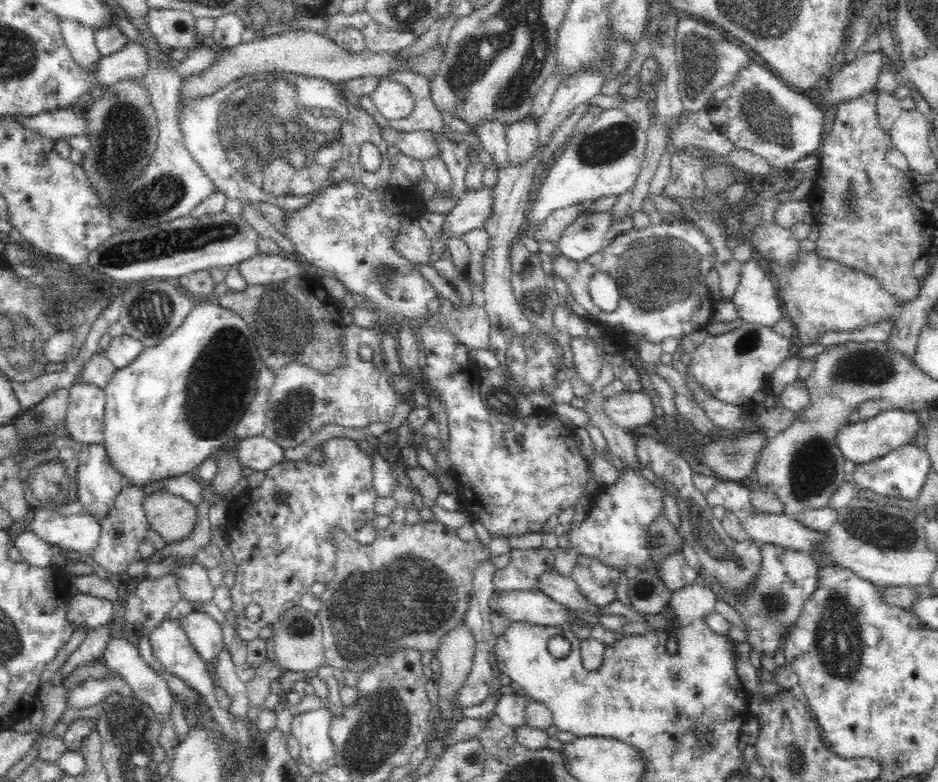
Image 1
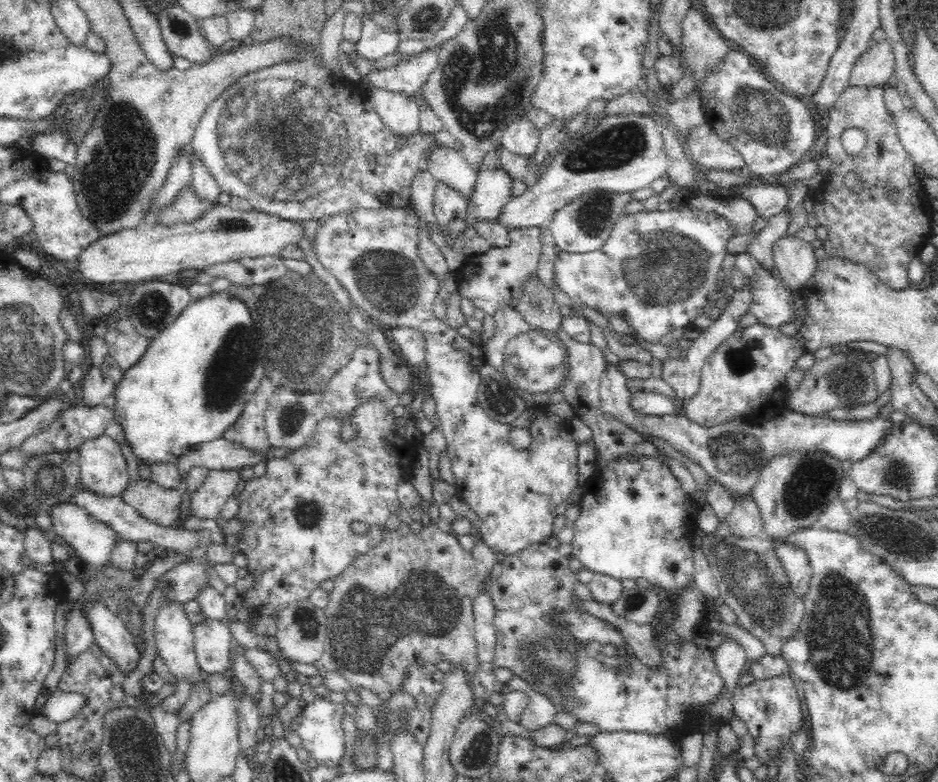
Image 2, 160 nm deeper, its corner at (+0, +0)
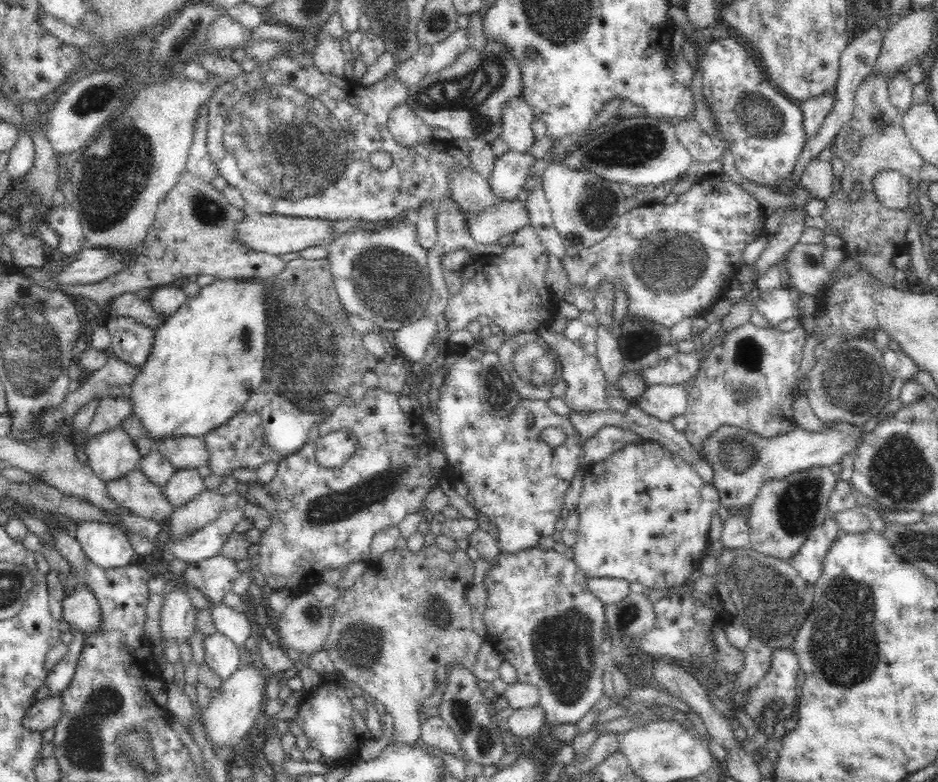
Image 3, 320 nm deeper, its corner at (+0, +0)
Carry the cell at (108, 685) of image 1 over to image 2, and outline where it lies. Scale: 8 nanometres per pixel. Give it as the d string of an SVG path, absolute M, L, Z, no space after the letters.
M59 688L47 693L46 703L36 713L57 724L74 718L86 704L84 695L80 693L64 692Z

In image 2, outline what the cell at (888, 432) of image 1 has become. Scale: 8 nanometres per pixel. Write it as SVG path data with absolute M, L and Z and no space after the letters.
M607 362L599 385L600 411L606 416L616 417L616 421L634 431L666 440L672 448L699 464L710 478L716 479L735 499L750 496L762 467L774 457L822 451L841 461L861 461L878 447L893 426L888 418L844 421L790 412L785 408L772 420L758 423L730 421L706 428L688 420L683 414L648 417L634 411L632 390L627 387L627 379L620 371L620 363L614 365Z

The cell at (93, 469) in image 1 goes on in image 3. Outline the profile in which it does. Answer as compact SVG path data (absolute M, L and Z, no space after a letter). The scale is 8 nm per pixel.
M123 425L94 434L83 442L90 469L105 484L137 469L142 456Z

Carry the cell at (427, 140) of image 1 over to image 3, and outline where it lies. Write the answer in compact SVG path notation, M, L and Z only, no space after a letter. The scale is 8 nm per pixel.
M452 169L449 174L449 185L451 198L469 214L478 214L486 207L506 201L496 196L487 179L475 170Z

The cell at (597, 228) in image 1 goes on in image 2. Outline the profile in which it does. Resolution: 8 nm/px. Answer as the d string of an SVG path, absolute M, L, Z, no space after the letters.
M589 191L566 202L554 212L548 227L552 231L555 243L563 251L584 253L598 250L608 240L617 220L624 214L624 206L632 197L624 192Z

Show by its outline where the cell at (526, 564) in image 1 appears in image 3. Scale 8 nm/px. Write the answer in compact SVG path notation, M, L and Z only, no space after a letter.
M536 545L518 552L502 550L495 560L490 561L482 585L487 594L483 612L486 640L494 645L503 660L514 665L517 682L530 683L538 688L539 705L547 723L576 724L600 700L604 671L614 662L613 657L600 648L608 621L605 605L590 590L587 577L567 553L553 548L544 550Z

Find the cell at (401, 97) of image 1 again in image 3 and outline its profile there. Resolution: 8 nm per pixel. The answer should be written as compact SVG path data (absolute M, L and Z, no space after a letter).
M406 103L390 111L387 127L397 146L403 148L414 149L416 144L434 139L433 130Z

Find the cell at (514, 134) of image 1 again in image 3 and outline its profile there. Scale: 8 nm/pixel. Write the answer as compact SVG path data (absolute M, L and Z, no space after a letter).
M522 94L512 96L502 104L500 119L502 119L501 136L511 150L528 152L535 142L532 133L533 112Z

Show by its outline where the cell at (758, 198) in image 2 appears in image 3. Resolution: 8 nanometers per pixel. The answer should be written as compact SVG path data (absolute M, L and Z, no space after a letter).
M725 172L718 173L713 176L706 176L700 179L697 183L694 183L690 189L685 191L679 197L674 204L638 204L636 207L632 207L629 211L619 216L619 220L614 227L614 230L606 236L604 240L590 246L590 248L579 249L576 256L568 257L562 261L564 270L567 272L569 278L569 287L574 286L574 284L579 284L580 286L586 286L590 290L594 291L594 288L598 286L598 282L602 282L602 278L605 278L607 282L613 284L613 288L624 288L629 294L629 307L628 313L632 318L648 318L652 319L658 324L663 324L666 328L672 328L675 324L678 324L683 318L688 317L698 317L704 315L709 307L716 302L716 298L722 292L722 288L728 287L729 283L733 278L735 278L740 265L743 260L742 253L748 244L758 240L762 234L766 234L765 228L765 215L762 211L762 206L756 198L747 191L744 191L740 185L734 183L730 176Z

